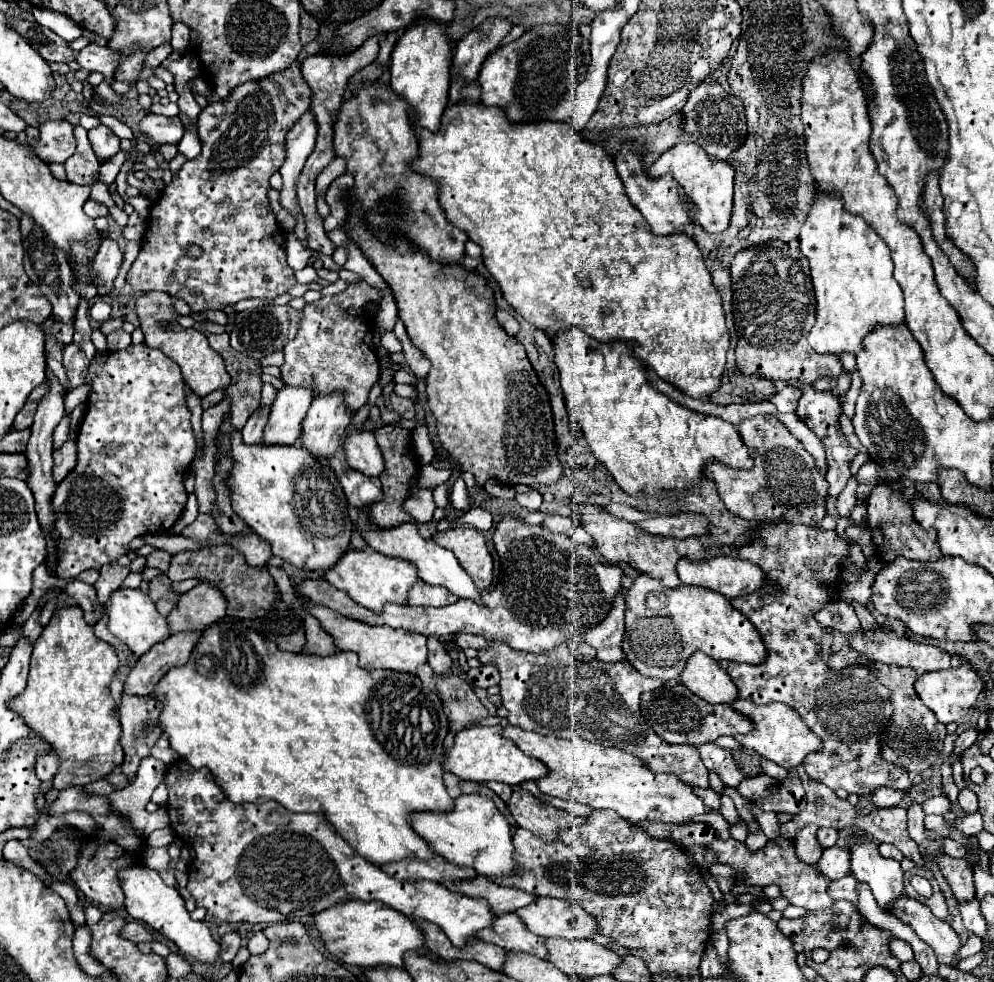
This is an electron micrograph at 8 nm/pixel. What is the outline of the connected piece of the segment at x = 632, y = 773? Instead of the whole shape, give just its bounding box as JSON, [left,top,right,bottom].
[502,724,708,824]

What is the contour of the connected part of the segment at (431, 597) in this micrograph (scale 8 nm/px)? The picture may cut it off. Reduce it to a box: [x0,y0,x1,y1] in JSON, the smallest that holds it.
[408,580,458,606]

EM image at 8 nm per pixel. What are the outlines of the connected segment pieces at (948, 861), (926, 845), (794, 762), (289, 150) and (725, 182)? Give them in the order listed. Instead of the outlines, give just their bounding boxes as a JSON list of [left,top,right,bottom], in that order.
[[938,854,976,902],[908,802,940,854],[732,698,822,770],[280,110,318,216],[650,142,734,232]]

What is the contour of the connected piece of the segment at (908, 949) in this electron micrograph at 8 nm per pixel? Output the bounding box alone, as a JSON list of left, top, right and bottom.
[892,938,914,962]

